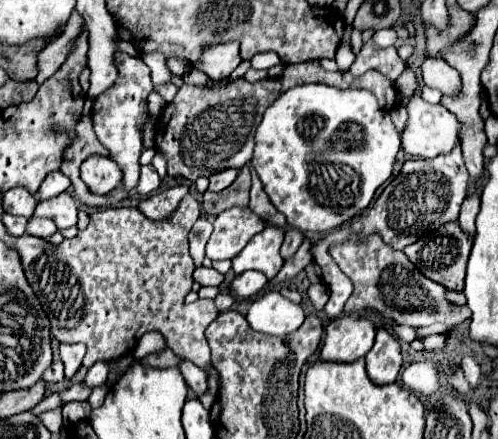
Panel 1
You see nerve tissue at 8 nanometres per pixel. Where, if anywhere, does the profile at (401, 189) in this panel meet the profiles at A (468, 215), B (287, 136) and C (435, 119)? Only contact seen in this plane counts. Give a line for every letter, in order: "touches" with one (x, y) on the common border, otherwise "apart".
A: touches (461, 205)
B: touches (346, 222)
C: touches (435, 156)

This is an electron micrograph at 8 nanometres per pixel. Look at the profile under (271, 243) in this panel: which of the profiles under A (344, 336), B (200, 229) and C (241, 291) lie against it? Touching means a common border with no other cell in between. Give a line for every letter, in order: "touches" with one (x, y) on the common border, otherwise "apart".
A: apart
B: apart
C: touches (256, 270)

